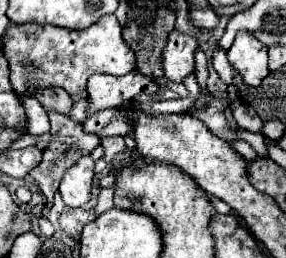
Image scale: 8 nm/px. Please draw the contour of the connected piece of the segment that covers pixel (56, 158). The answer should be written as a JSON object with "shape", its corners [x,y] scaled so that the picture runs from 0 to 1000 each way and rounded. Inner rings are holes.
{"shape":[[[175,434],[168,450],[175,450],[175,481],[182,481],[182,496],[175,496],[175,550],[168,550],[168,566],[161,566],[161,581],[154,581],[147,628],[105,667],[105,682],[126,698],[126,713],[140,721],[147,752],[154,752],[161,775],[168,775],[147,818],[150,833],[168,829],[175,818],[185,791],[182,767],[189,767],[189,752],[203,744],[203,713],[210,713],[224,667],[238,659],[238,643],[252,643],[273,612],[308,605],[308,597],[357,550],[336,519],[294,512],[287,481],[266,481],[266,473],[252,473],[245,457],[231,457],[231,450],[217,450],[217,442]]]}

